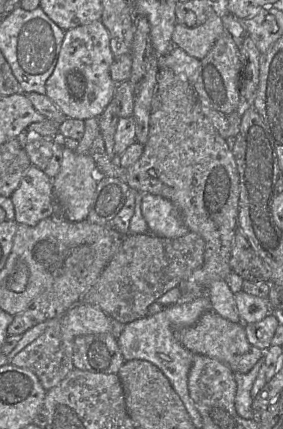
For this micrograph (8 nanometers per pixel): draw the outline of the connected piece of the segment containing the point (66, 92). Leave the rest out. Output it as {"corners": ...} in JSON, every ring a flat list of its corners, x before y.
{"corners":[[101,20,65,31,57,64,46,81,46,95,67,118,98,118,115,95,117,84,110,75,113,61,109,32]]}

